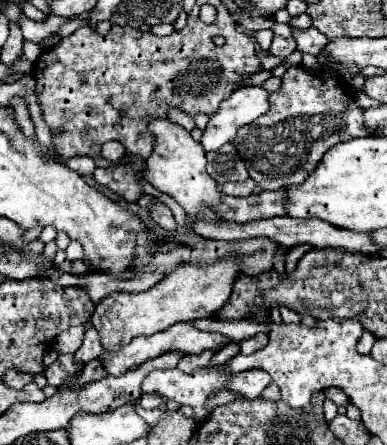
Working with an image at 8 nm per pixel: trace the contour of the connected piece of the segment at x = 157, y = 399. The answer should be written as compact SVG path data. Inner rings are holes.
M142 394L142 398L138 400L138 404L140 404L142 408L146 408L146 410L154 410L154 408L158 408L162 402L164 402L164 400L162 400L162 396L158 396L158 394Z

